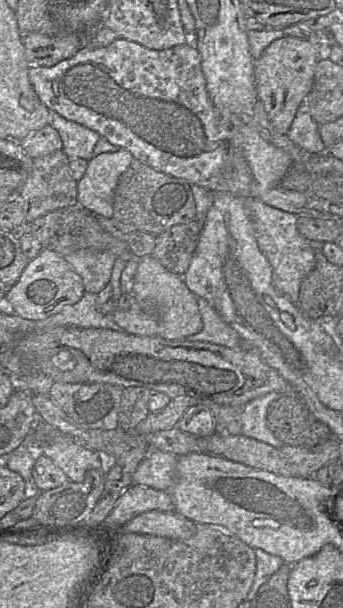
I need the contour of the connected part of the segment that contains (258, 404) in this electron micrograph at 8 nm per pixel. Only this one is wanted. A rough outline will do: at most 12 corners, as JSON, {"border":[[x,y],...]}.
{"border":[[270,392],[241,407],[242,434],[280,449],[267,426],[270,405],[282,394]]}

